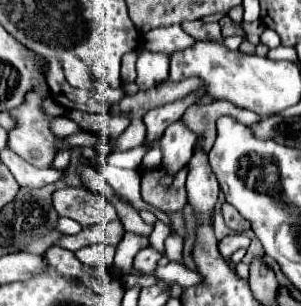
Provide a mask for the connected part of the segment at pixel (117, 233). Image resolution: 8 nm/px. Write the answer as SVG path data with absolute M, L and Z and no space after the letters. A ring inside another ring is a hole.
M114 220L114 222L108 222L104 226L84 228L80 234L74 234L74 236L62 236L60 246L66 248L66 250L72 250L72 252L76 252L78 248L88 246L88 244L110 244L110 246L118 246L118 242L122 240L124 232L126 230L124 230L122 222Z

